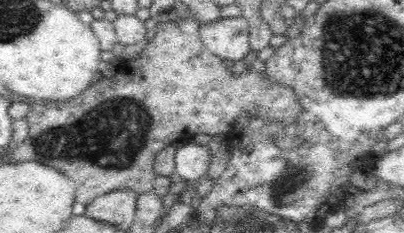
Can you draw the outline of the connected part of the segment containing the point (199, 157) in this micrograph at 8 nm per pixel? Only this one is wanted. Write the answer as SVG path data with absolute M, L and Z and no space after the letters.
M185 142L183 147L176 149L175 172L185 181L197 181L202 175L206 175L212 156L204 146Z

